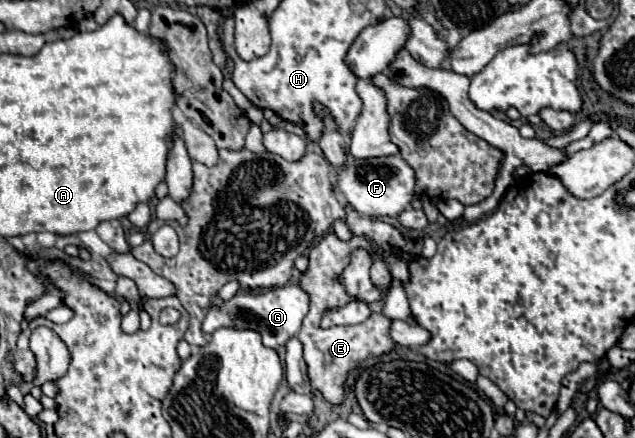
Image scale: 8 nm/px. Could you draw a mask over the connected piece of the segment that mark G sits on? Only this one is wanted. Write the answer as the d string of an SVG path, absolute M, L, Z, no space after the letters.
M285 285L285 287L275 287L263 293L253 293L253 291L239 291L235 293L229 301L219 299L213 295L209 313L205 315L203 321L203 333L211 335L213 331L221 327L237 327L237 329L251 329L261 333L261 339L265 347L279 349L283 347L291 337L295 337L301 329L301 321L309 311L309 295L299 287L299 285Z

